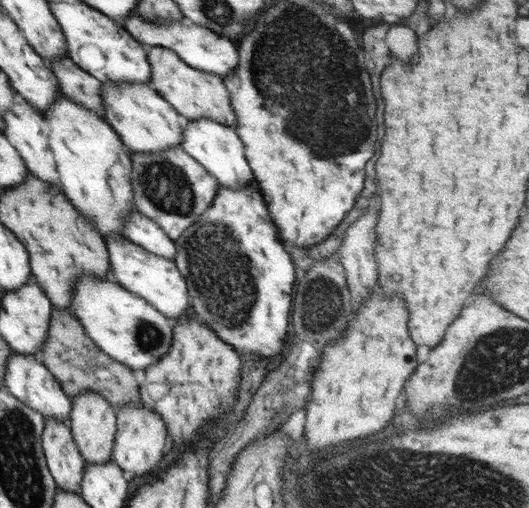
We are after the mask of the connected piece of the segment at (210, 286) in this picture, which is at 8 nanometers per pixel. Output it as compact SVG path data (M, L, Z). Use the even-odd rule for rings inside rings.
M256 181L245 189L220 187L217 197L197 221L174 240L177 266L187 278L192 294L193 316L207 324L239 353L255 353L263 359L281 353L292 311L291 289L296 279L290 253L284 248Z

